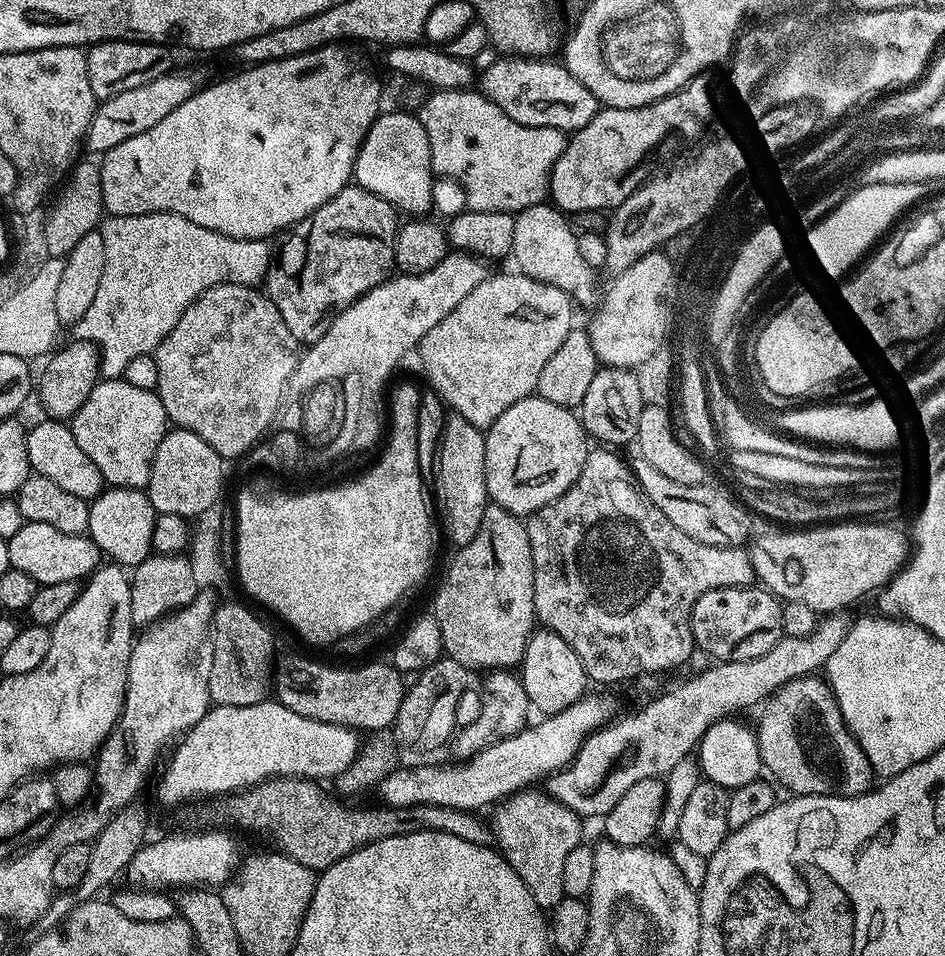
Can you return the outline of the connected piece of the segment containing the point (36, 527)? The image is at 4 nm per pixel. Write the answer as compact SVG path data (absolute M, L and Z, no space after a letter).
M25 522L22 530L7 541L12 567L22 570L22 574L30 574L37 585L83 581L96 571L102 560L96 543L87 535L62 534L62 530L54 530L54 526L46 526L42 522Z

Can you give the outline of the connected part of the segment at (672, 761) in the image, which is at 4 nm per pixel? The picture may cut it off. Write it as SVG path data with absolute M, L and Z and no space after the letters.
M836 614L825 615L808 636L781 635L779 642L756 660L713 663L713 668L654 697L637 712L621 715L597 732L591 732L580 745L576 757L547 778L548 795L577 812L581 818L603 818L618 806L622 794L626 794L630 786L643 780L667 777L678 762L689 759L710 726L736 714L732 712L767 701L789 680L819 673L844 637L846 624L840 619Z

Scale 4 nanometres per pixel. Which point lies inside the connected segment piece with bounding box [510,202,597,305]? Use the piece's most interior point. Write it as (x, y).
(543, 248)

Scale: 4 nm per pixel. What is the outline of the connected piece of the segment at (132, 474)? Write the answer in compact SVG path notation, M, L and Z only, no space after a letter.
M123 378L101 379L76 415L70 427L82 454L98 466L105 485L147 489L158 442L170 430L170 421L155 391L132 386Z

